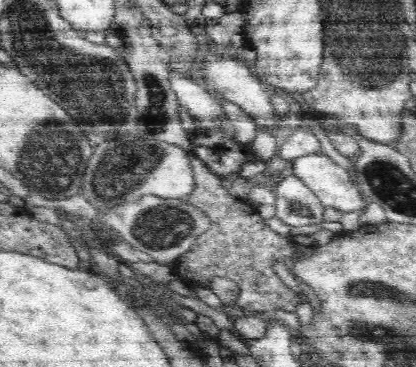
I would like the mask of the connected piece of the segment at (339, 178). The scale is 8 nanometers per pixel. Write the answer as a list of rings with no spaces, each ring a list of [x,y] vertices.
[[[324,153],[305,154],[292,161],[288,167],[299,181],[305,183],[309,191],[313,191],[317,199],[328,208],[339,210],[341,213],[349,213],[365,210],[367,201],[360,192],[357,184],[353,181],[349,173],[340,165],[337,165],[330,157]]]

